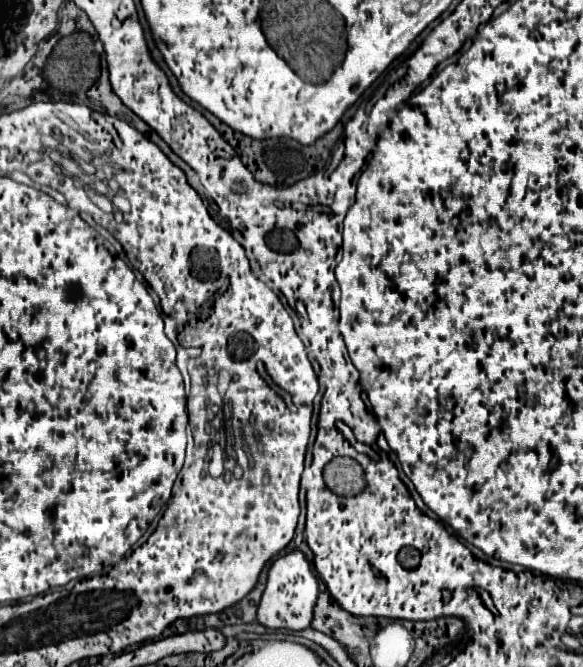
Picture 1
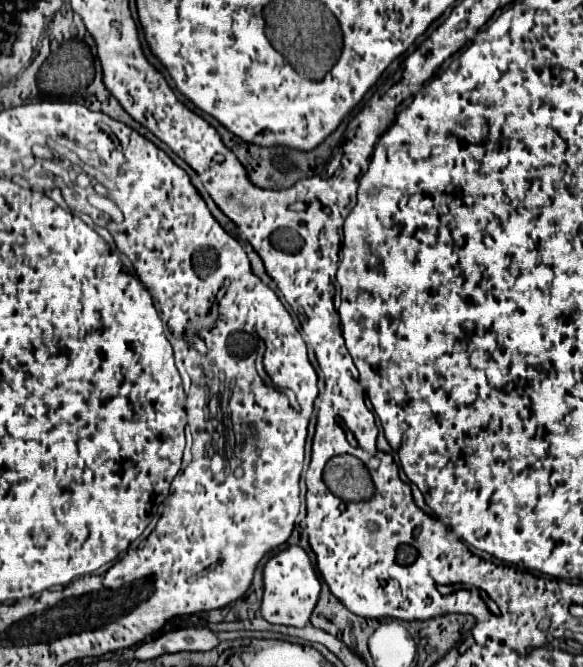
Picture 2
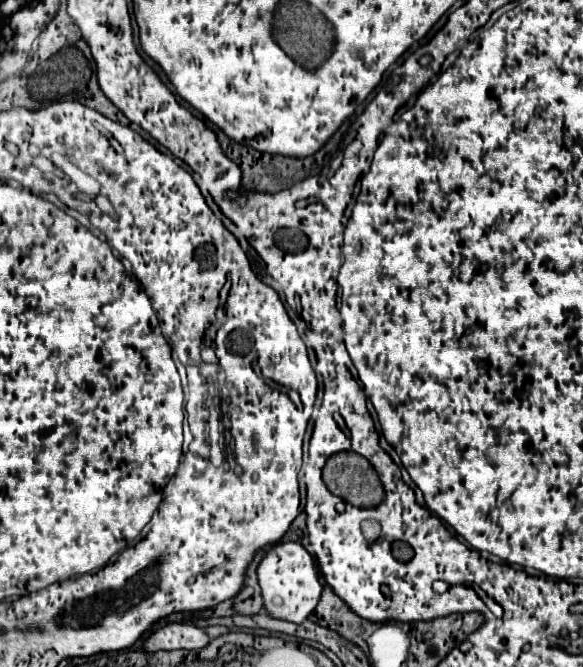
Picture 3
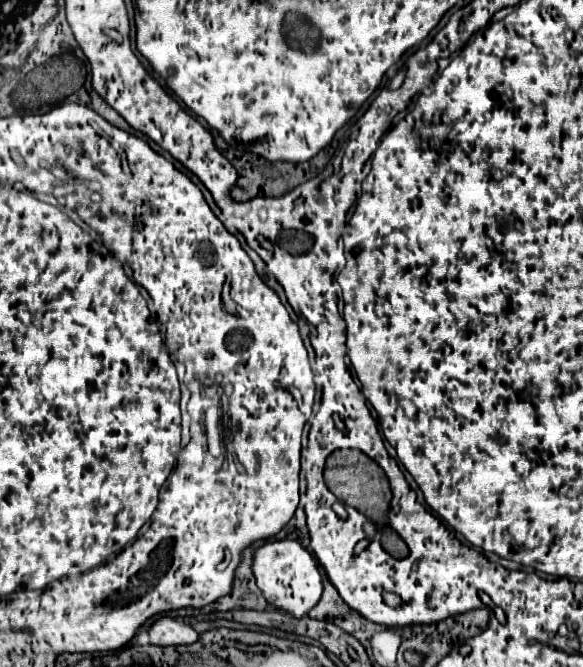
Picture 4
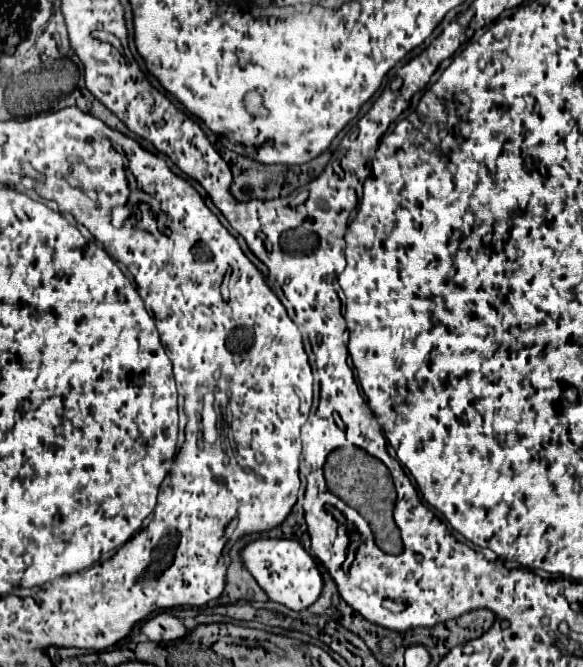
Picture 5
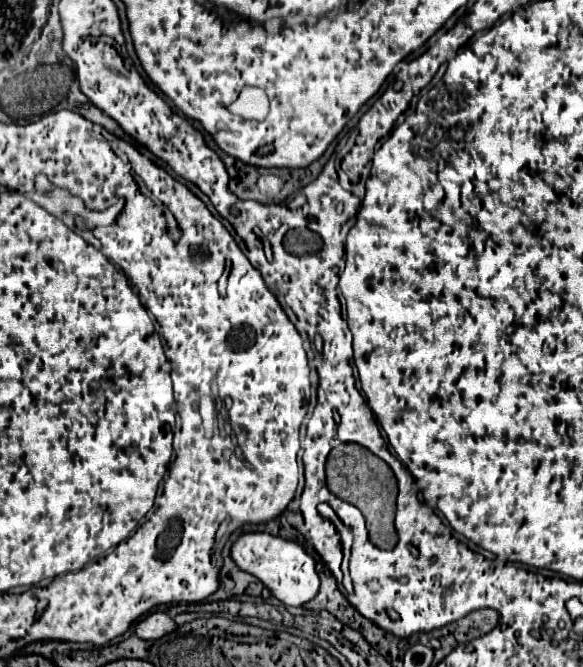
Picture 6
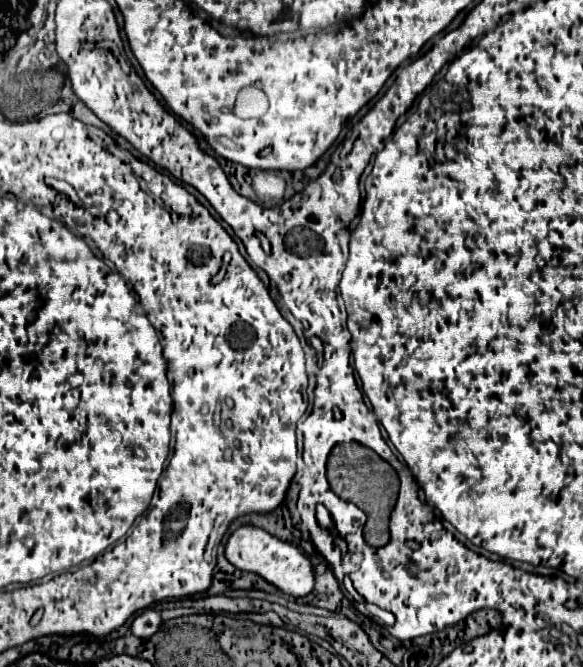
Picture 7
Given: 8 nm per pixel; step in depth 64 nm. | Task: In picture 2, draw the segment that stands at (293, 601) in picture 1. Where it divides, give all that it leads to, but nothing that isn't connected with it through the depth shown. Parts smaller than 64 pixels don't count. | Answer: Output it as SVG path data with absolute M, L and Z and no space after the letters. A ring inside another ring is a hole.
M290 546L270 558L264 566L264 598L260 606L260 616L270 624L304 628L310 622L310 614L316 606L318 594L320 580L308 554L300 546Z

